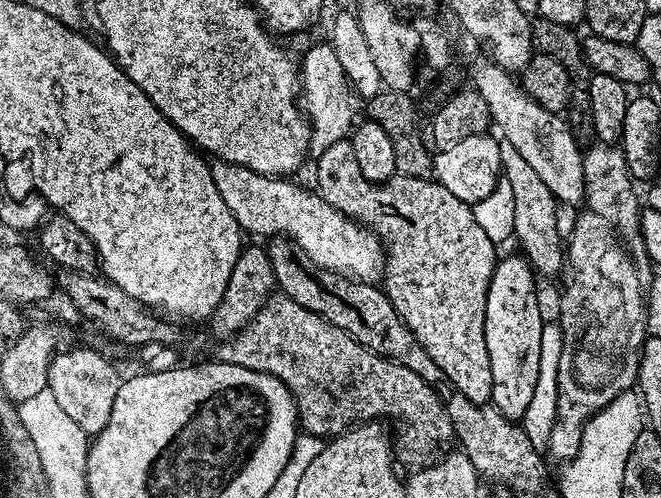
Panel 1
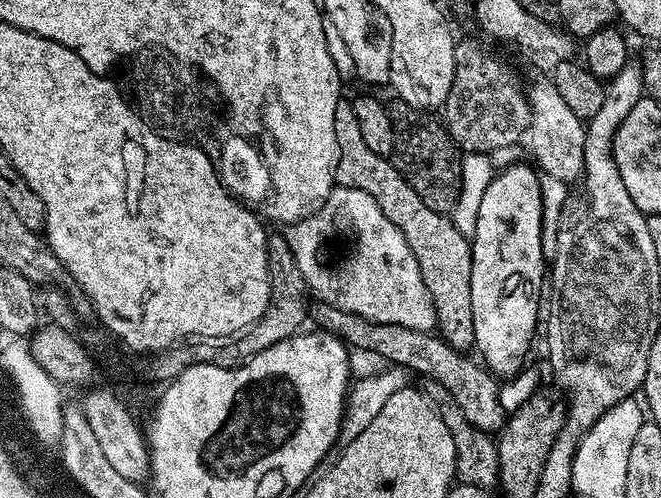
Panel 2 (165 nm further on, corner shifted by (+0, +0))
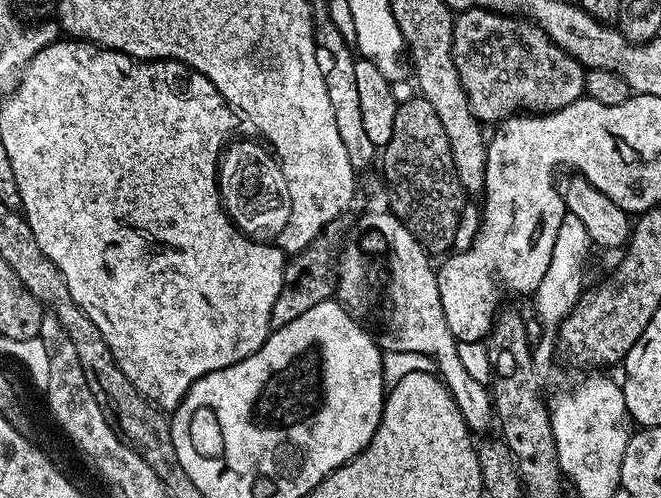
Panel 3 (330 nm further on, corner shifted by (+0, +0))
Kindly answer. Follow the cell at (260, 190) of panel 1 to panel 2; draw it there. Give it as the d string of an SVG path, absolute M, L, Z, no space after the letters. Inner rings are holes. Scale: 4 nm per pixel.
M333 187L332 193L315 210L289 223L287 228L283 235L286 242L290 242L294 262L298 262L298 270L302 270L302 278L313 297L320 296L316 298L323 303L375 324L406 326L423 332L436 328L434 302L430 290L426 290L426 282L422 282L418 258L414 258L414 250L410 250L402 230L382 214L382 206L378 206L370 194L357 188Z

